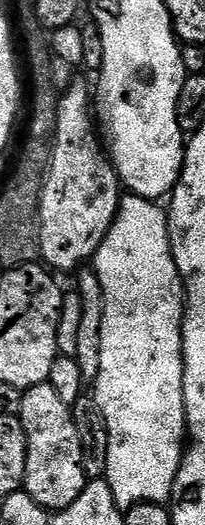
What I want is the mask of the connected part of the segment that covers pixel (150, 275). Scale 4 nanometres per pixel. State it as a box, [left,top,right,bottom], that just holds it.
[94,194,186,509]

